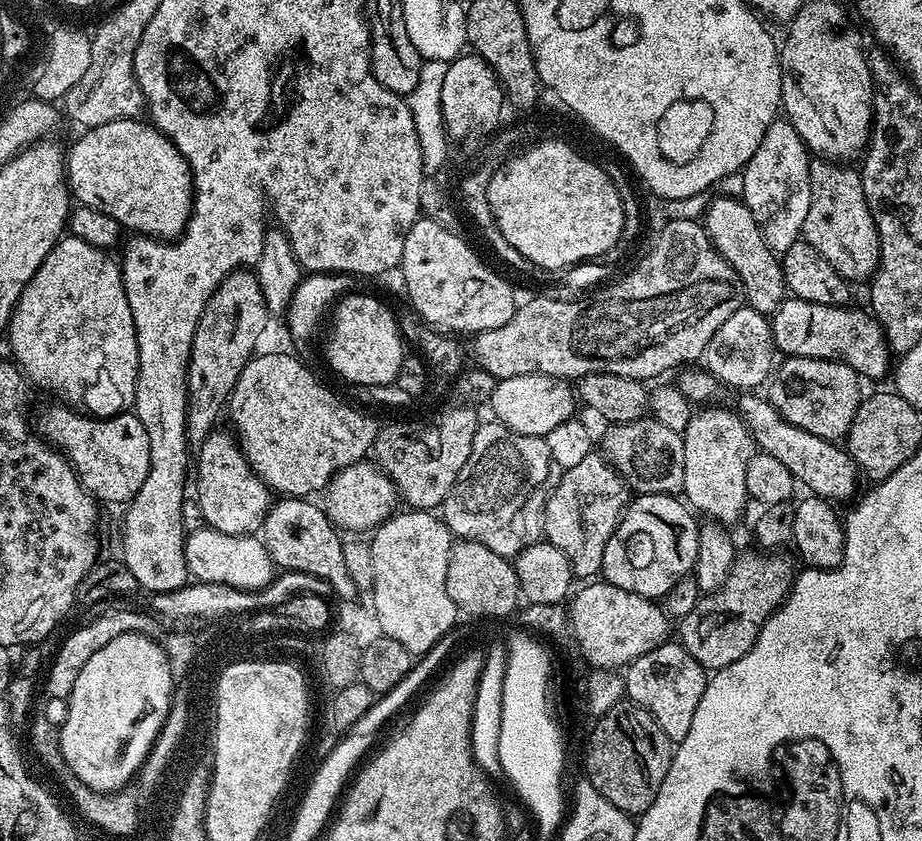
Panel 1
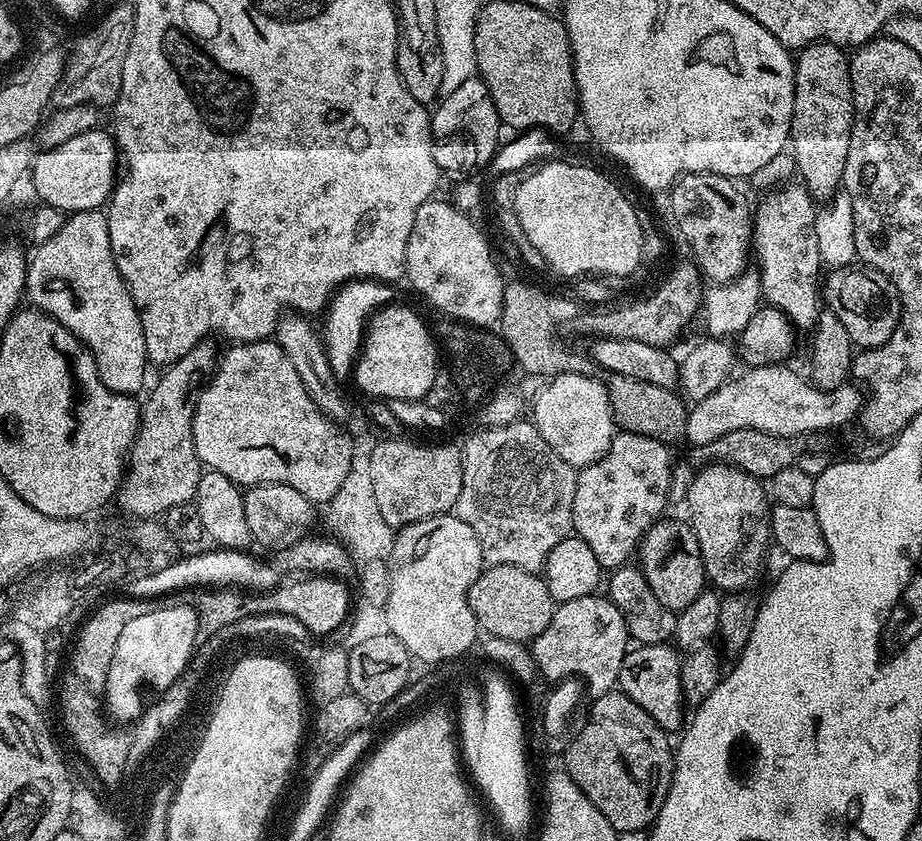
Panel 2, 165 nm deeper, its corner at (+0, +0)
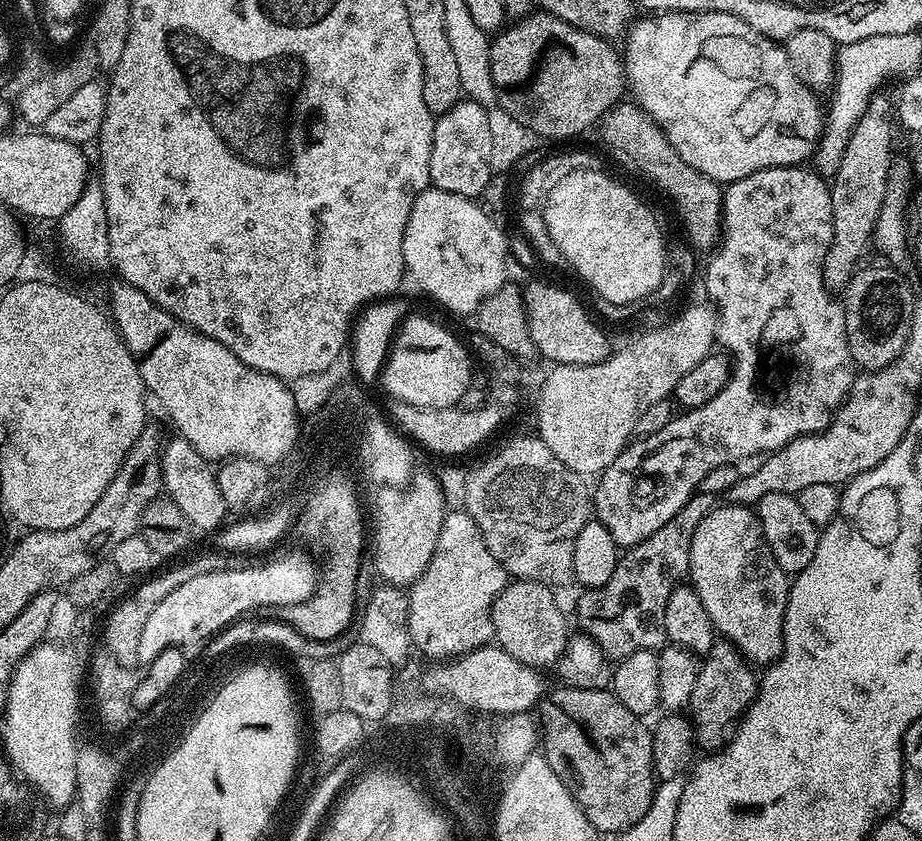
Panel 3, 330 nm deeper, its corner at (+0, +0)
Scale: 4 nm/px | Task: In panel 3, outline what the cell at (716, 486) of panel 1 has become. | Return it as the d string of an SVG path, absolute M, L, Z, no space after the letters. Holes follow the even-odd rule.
M721 503L694 530L688 563L691 587L696 589L710 622L753 666L775 664L784 651L784 615L790 576L778 566L751 507Z

